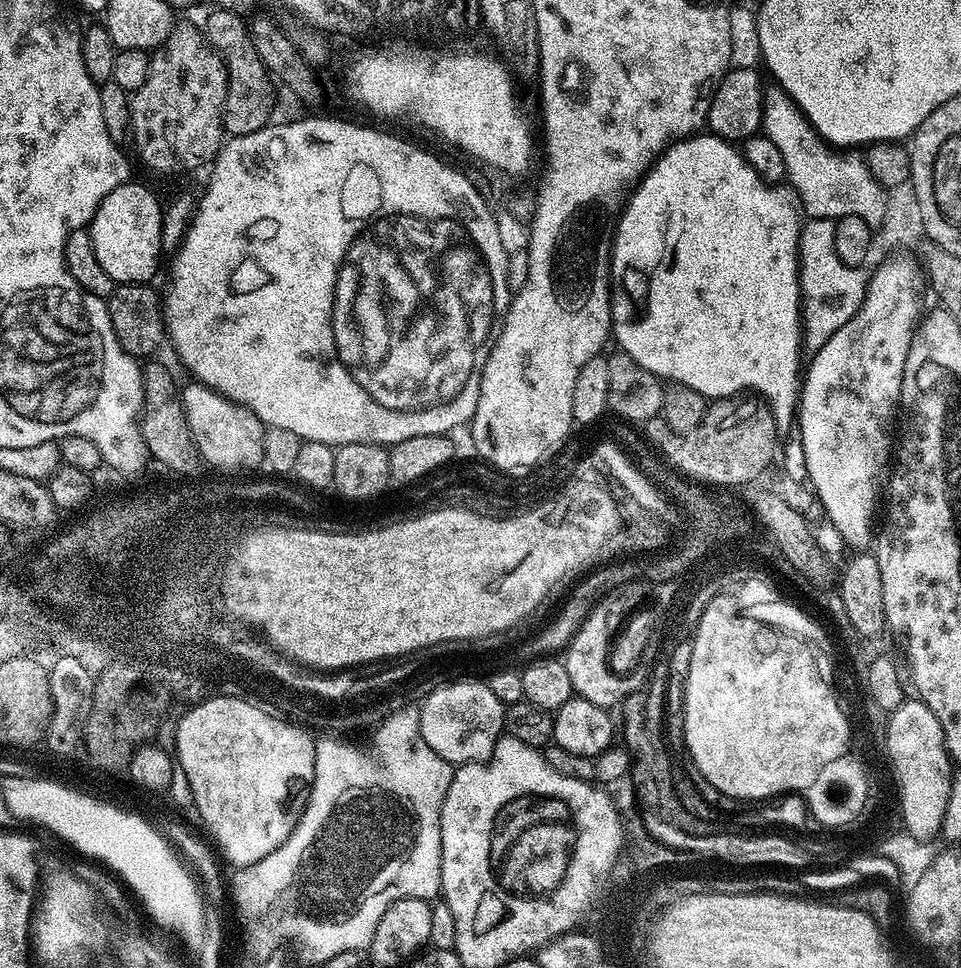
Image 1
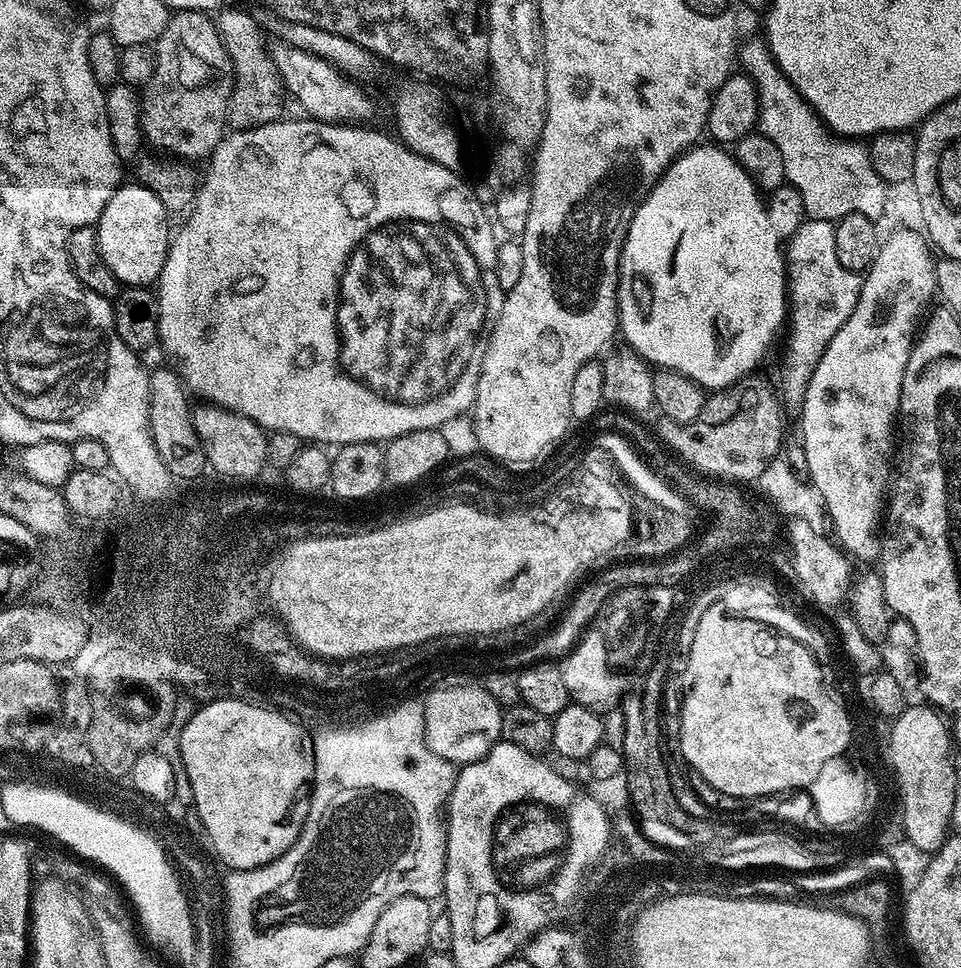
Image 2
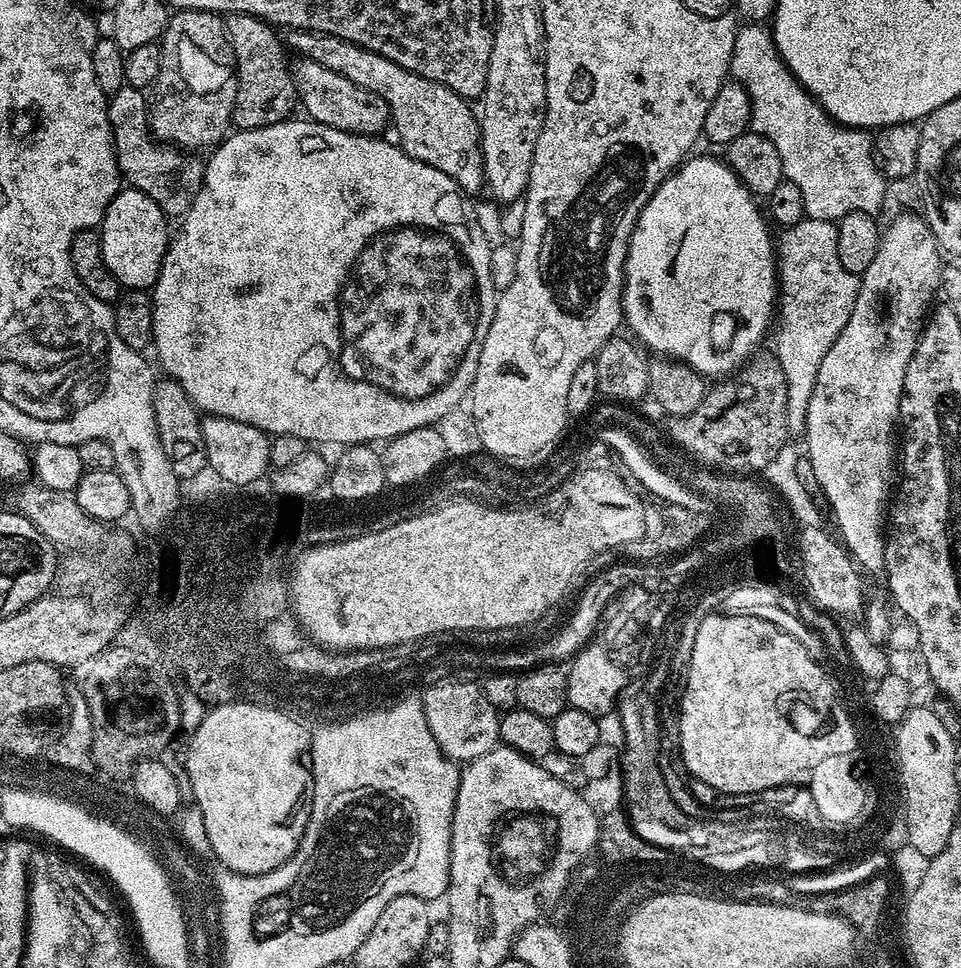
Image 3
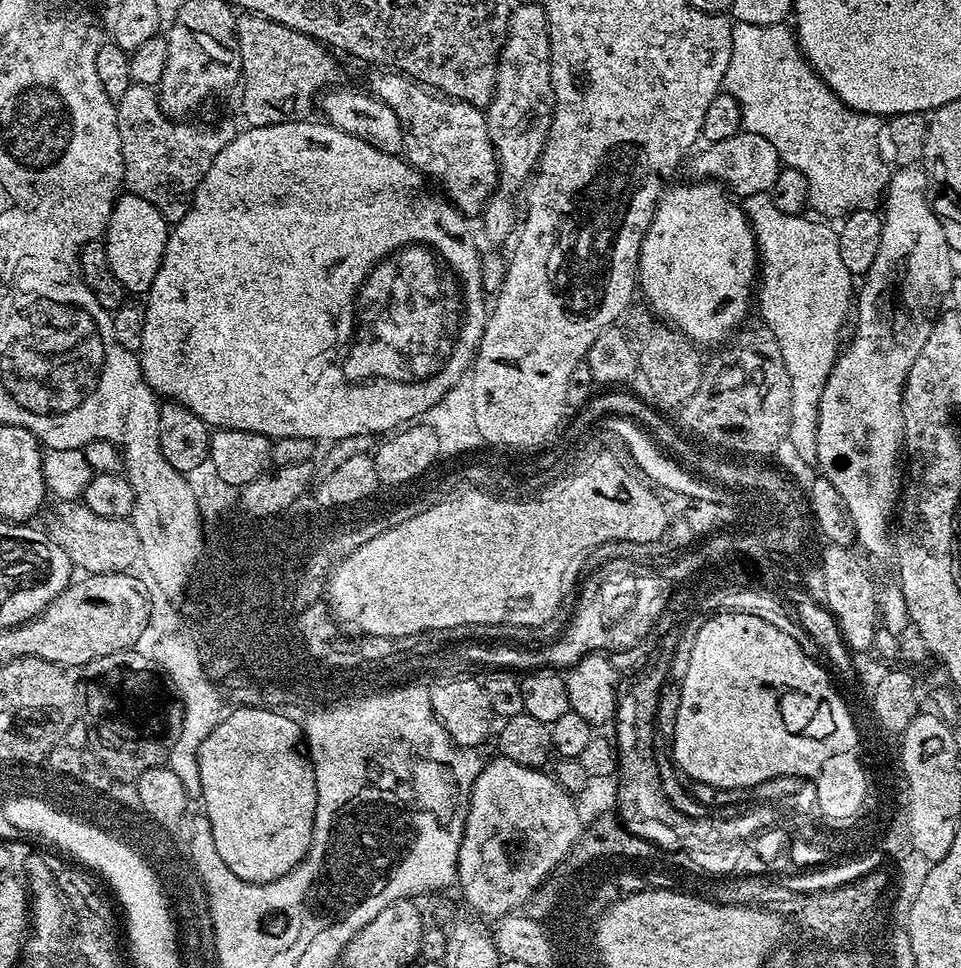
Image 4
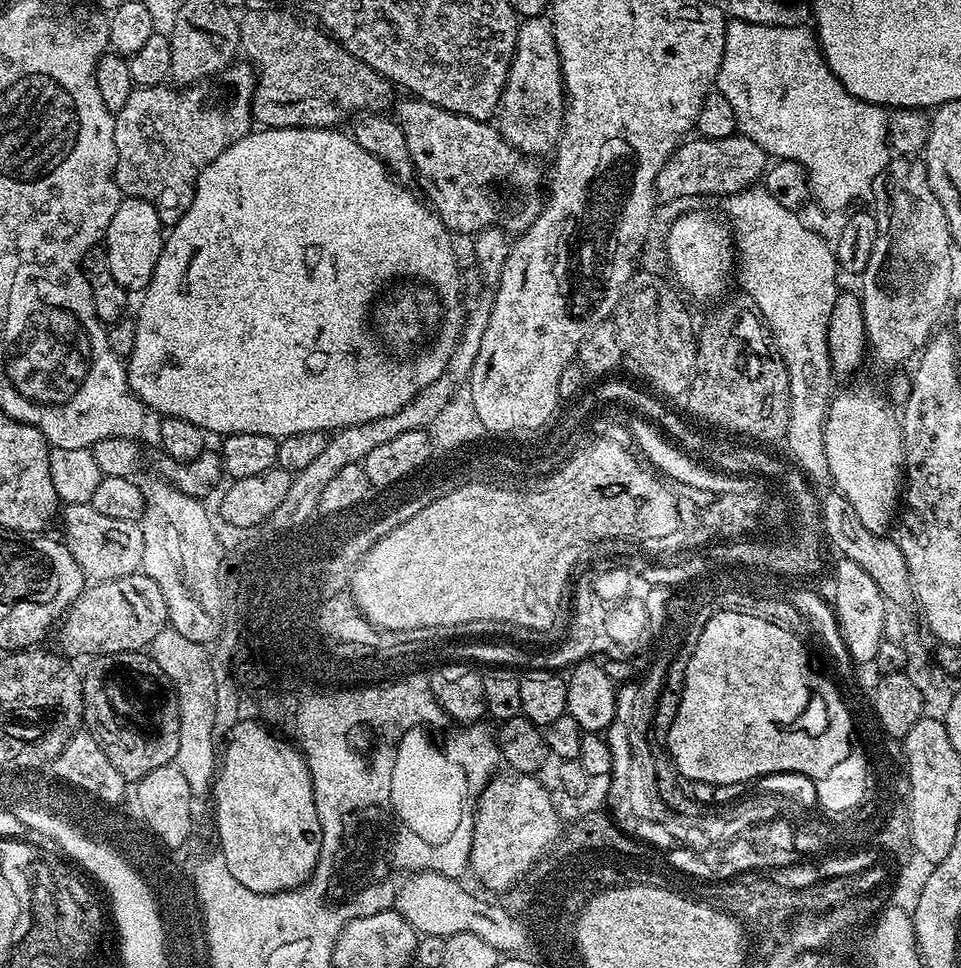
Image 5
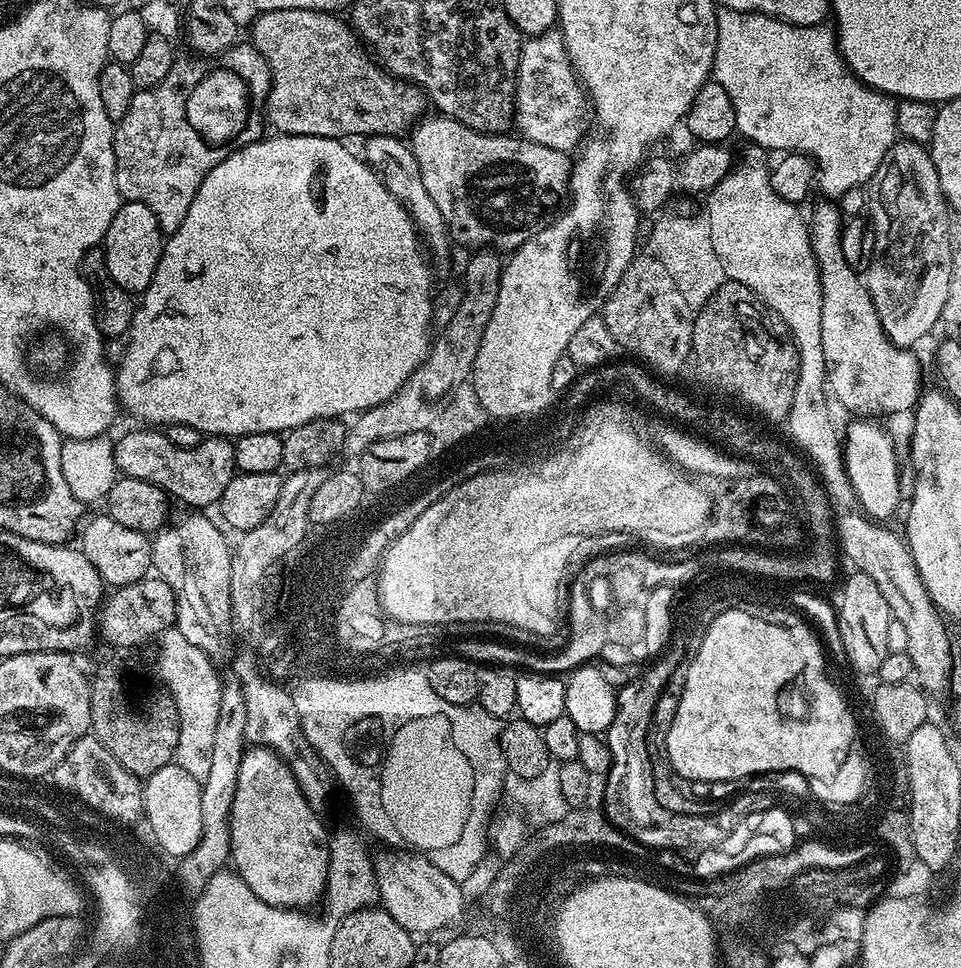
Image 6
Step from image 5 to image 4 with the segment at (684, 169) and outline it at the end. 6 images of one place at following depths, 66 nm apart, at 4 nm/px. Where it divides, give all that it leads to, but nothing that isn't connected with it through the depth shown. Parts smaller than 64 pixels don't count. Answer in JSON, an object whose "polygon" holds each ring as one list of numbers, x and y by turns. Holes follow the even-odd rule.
{"polygon":[[741,130,720,142,710,142,706,147,708,148,693,153,687,161,686,169,688,168,691,179,721,183,738,198,767,193,775,187,782,167,780,156,774,146,760,134]]}

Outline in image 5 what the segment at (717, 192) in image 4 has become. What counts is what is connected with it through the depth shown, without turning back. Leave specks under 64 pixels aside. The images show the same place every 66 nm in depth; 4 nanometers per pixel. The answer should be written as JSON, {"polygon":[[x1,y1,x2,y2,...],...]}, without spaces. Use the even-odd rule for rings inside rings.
{"polygon":[[688,212,678,217,668,228,668,264,677,282,684,287,685,297,693,296,696,300,712,300,720,295,723,297,728,276,730,280,733,275,737,255,732,229,717,216,711,216,708,212]]}

